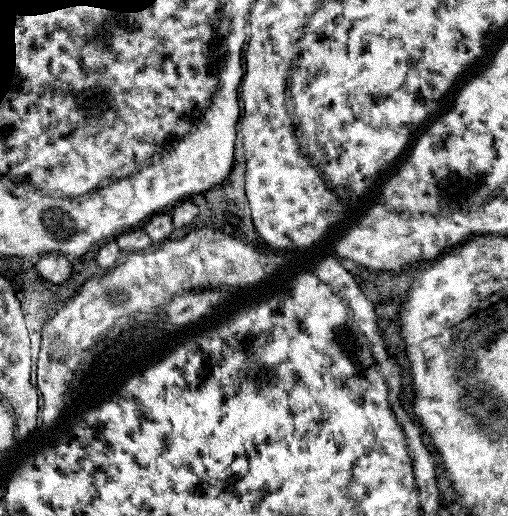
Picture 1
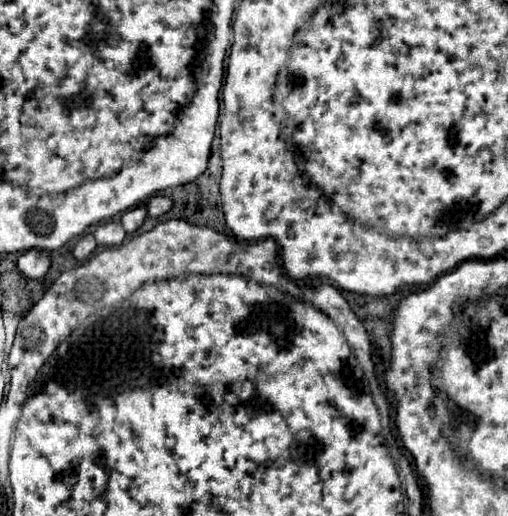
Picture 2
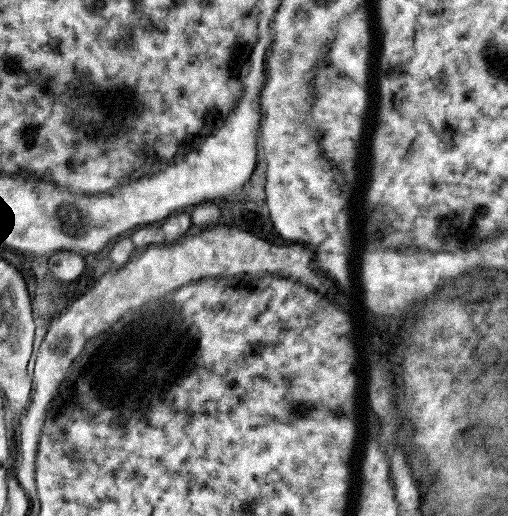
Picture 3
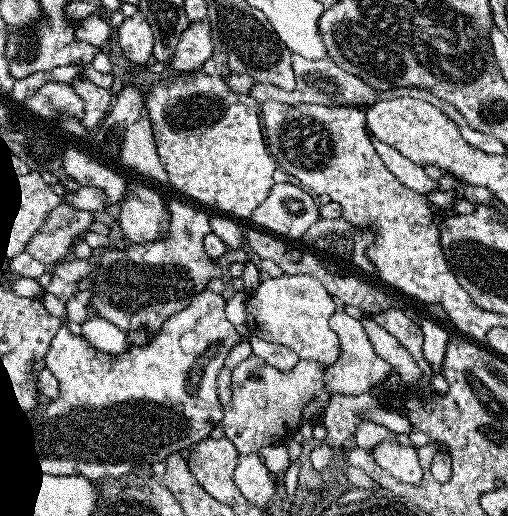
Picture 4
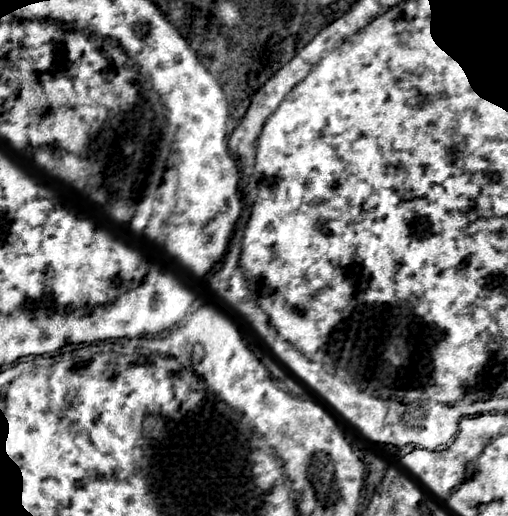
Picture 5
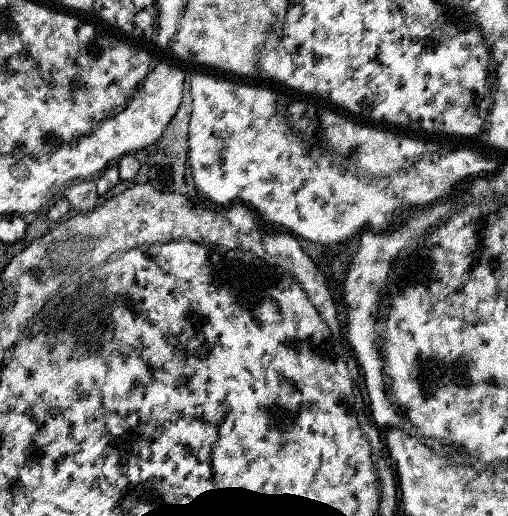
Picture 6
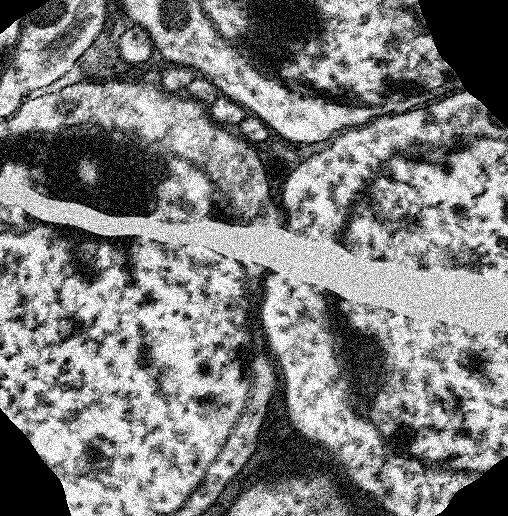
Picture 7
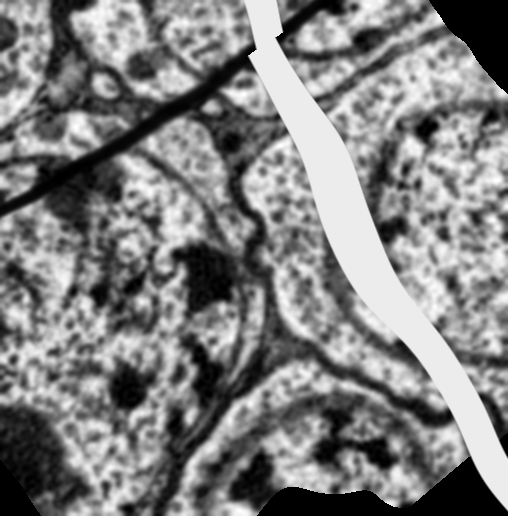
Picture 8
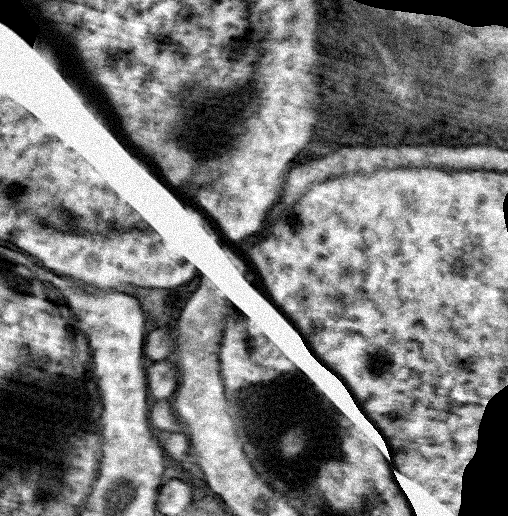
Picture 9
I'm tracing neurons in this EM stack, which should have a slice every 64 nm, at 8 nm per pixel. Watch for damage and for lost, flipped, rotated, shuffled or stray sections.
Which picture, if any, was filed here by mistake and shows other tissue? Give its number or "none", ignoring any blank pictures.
4

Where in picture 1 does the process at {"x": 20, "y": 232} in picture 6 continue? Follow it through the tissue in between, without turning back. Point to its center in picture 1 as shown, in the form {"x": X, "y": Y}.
{"x": 55, "y": 269}

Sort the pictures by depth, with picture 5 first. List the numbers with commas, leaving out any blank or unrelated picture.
5, 9, 7, 3, 1, 2, 8, 6

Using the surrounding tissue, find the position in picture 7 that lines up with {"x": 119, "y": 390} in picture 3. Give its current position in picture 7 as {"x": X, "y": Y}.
{"x": 64, "y": 182}

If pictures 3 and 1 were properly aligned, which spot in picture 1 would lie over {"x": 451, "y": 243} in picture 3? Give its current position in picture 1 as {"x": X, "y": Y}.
{"x": 455, "y": 210}

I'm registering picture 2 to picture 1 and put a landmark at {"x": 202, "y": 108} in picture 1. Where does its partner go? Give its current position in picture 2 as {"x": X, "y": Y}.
{"x": 183, "y": 109}

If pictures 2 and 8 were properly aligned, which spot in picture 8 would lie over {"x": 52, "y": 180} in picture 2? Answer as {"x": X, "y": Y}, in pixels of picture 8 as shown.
{"x": 180, "y": 47}

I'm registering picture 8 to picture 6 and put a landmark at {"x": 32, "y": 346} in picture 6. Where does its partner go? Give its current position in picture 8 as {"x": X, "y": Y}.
{"x": 35, "y": 174}

